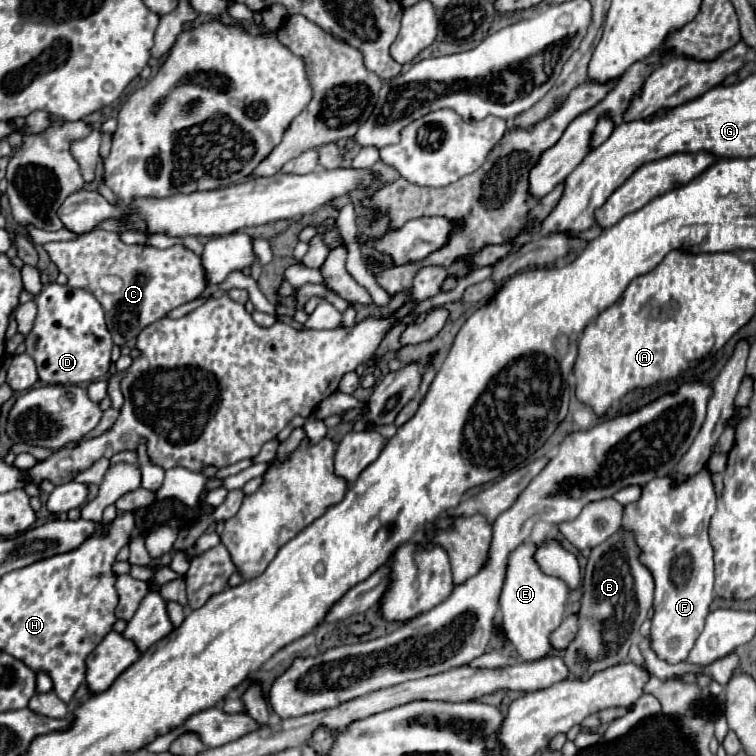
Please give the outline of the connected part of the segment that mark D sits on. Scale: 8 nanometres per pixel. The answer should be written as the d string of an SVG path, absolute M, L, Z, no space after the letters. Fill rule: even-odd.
M50 283L36 295L38 317L26 337L26 353L34 359L38 377L46 385L80 385L104 379L110 371L112 337L102 305L84 289Z

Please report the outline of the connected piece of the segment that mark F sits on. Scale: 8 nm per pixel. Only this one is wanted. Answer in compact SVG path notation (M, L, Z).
M704 465L696 475L686 477L682 483L676 483L672 475L652 479L642 485L642 495L638 501L624 507L622 531L634 535L640 549L640 563L652 573L656 591L654 591L654 617L652 617L652 649L658 657L668 663L680 663L688 657L698 635L702 633L704 619L710 611L714 599L714 559L712 545L708 541L708 525L716 511L716 493L712 483L712 473Z

